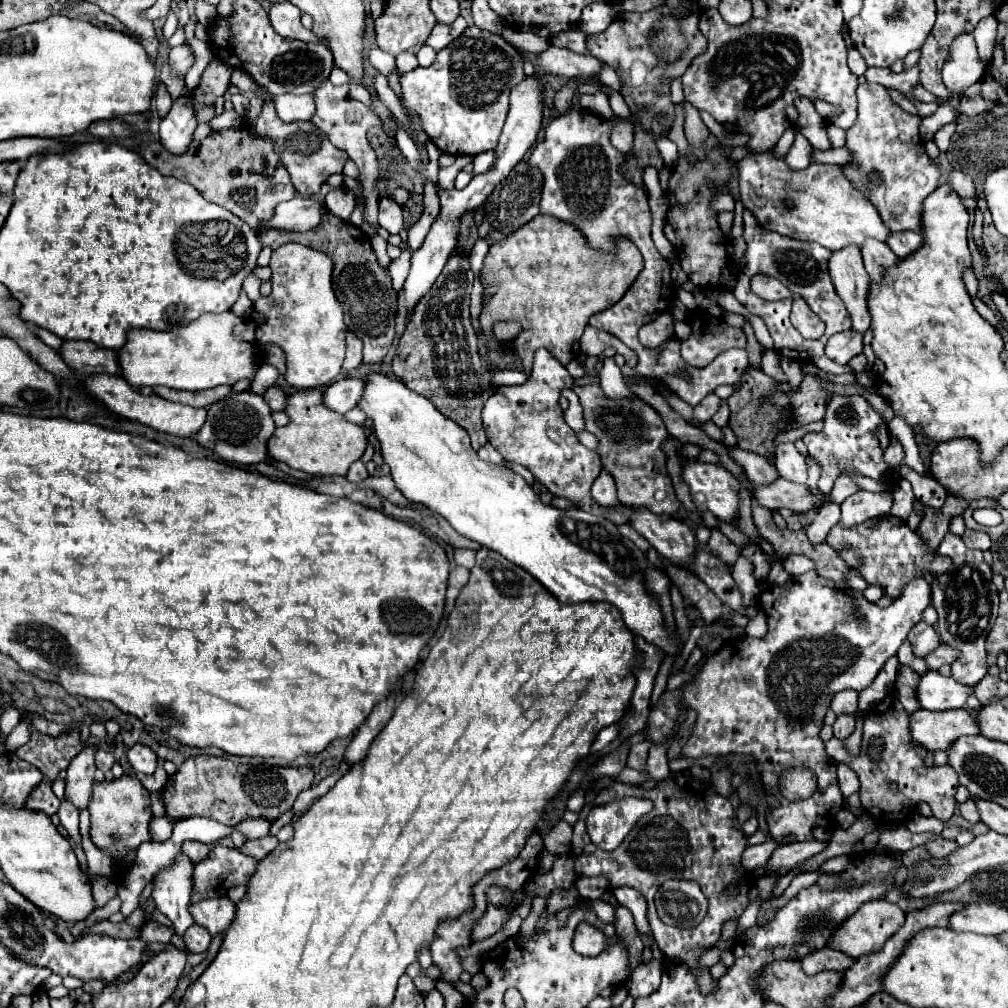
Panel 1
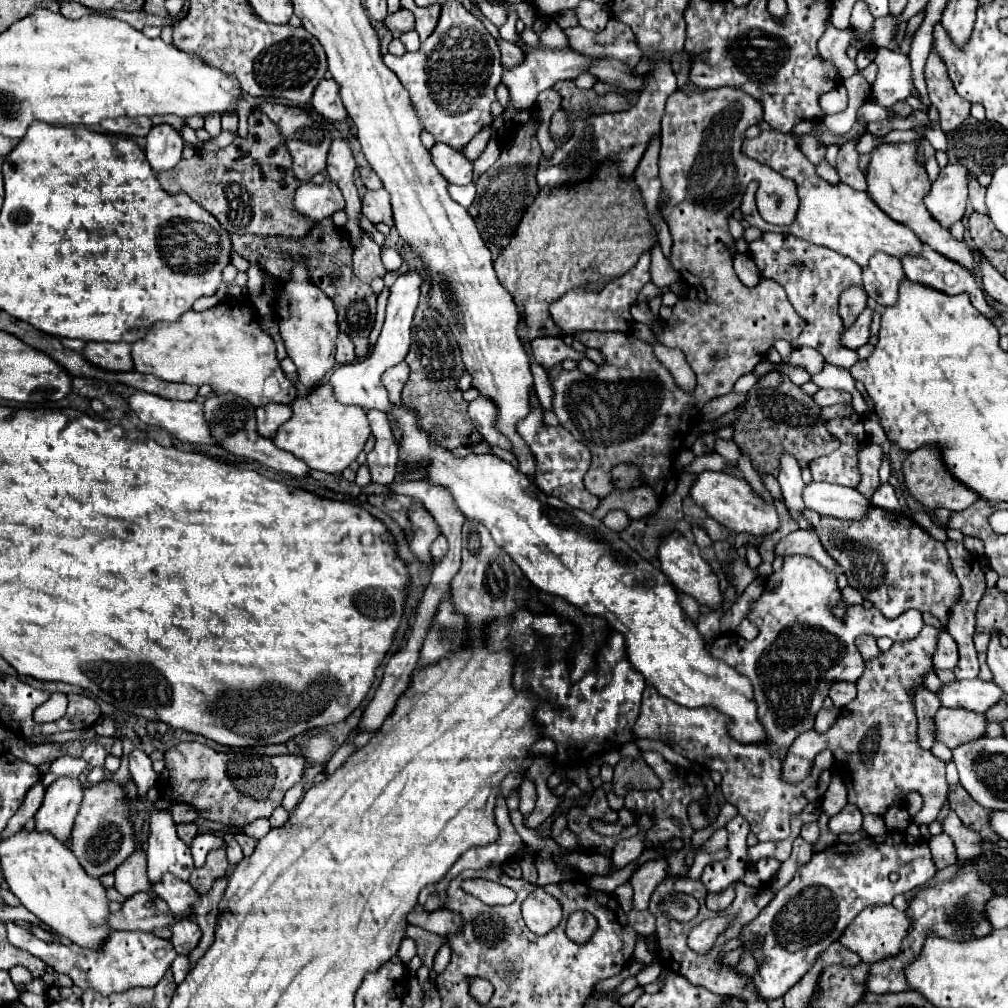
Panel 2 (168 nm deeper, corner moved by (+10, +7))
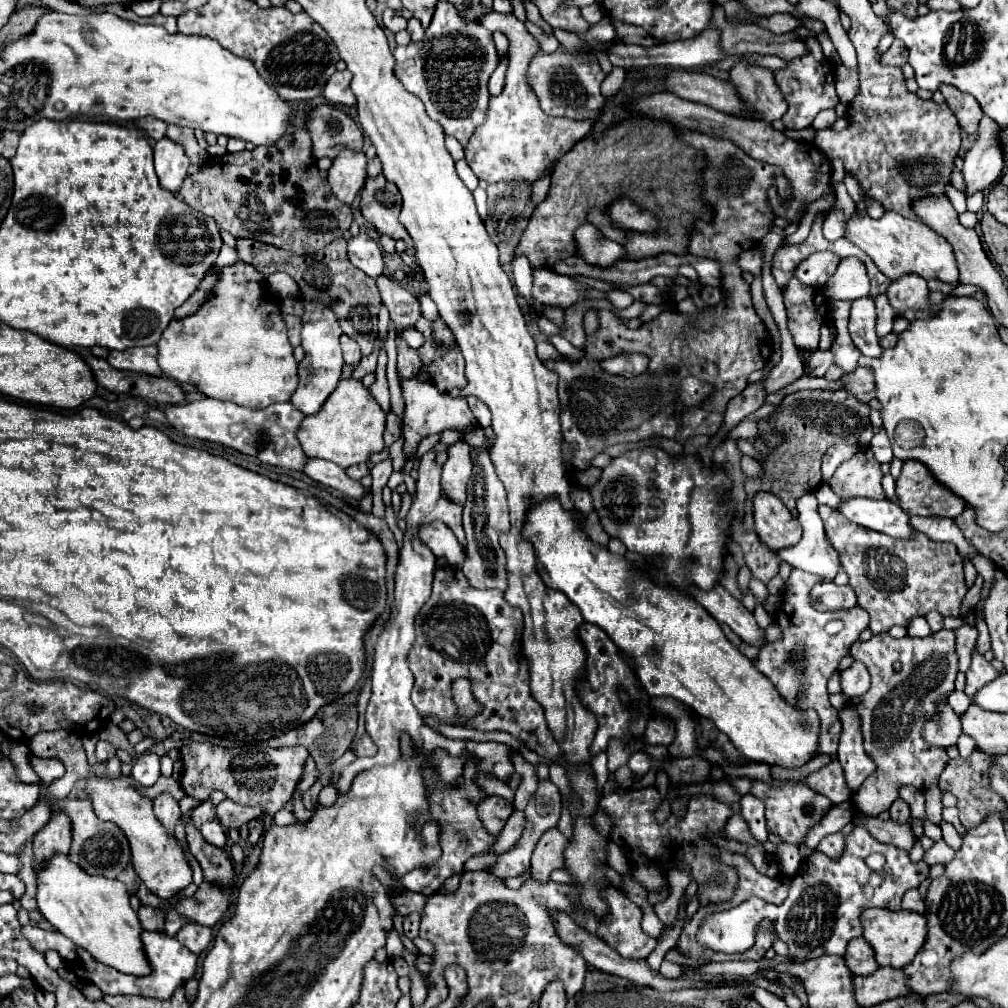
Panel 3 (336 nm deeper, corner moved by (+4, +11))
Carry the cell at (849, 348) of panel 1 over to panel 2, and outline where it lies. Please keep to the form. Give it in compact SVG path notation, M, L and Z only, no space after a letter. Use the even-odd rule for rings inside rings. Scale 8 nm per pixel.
M866 307L862 311L862 315L858 317L858 321L850 329L844 329L842 343L850 349L858 349L858 347L866 345L870 339L870 325L872 325L872 309Z

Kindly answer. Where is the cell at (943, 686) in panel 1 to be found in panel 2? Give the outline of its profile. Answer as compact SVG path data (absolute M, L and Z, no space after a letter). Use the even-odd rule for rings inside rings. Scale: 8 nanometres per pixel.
M954 681L950 685L942 685L940 693L936 693L944 707L962 707L972 709L974 713L986 713L992 705L996 705L1004 691L994 681Z

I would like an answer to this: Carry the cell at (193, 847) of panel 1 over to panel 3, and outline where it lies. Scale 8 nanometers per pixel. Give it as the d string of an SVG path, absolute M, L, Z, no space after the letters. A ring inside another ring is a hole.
M204 801L200 807L196 807L192 811L192 823L194 823L196 829L200 829L204 823L214 821L214 819L216 819L216 809L214 809L214 805L210 801Z

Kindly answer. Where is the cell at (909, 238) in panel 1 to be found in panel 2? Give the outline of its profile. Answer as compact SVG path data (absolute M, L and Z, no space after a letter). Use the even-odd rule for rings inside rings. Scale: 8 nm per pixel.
M924 245L920 257L902 257L902 267L906 277L914 283L938 289L946 295L960 295L968 293L972 305L984 313L988 319L998 319L998 313L992 305L986 303L982 289L974 281L972 273L960 267L958 263L946 259L944 255L936 253L934 249Z

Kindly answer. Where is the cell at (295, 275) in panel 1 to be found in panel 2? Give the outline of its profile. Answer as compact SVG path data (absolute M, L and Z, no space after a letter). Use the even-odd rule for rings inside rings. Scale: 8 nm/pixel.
M294 261L292 281L282 283L278 291L278 321L282 339L286 343L286 351L292 357L298 369L296 397L304 397L318 387L324 375L336 365L334 363L334 345L338 335L336 309L316 285L312 285L306 277L306 263Z

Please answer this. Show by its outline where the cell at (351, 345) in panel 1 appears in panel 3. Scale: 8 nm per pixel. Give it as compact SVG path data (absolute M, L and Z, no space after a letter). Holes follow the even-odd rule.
M342 335L342 337L340 337L340 345L342 345L342 353L344 353L344 361L346 361L346 363L356 365L356 363L362 359L360 347L358 347L358 343L356 343L352 337Z

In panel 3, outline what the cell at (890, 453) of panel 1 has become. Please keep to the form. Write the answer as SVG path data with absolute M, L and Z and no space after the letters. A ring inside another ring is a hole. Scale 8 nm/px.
M862 447L856 457L844 461L836 469L832 481L828 483L838 497L872 497L884 499L882 491L882 471L870 447Z

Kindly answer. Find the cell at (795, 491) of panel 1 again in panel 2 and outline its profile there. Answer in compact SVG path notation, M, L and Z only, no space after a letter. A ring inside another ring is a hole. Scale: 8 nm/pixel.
M810 483L804 487L804 503L822 515L842 521L860 521L868 517L870 501L854 487L840 487L830 483Z

